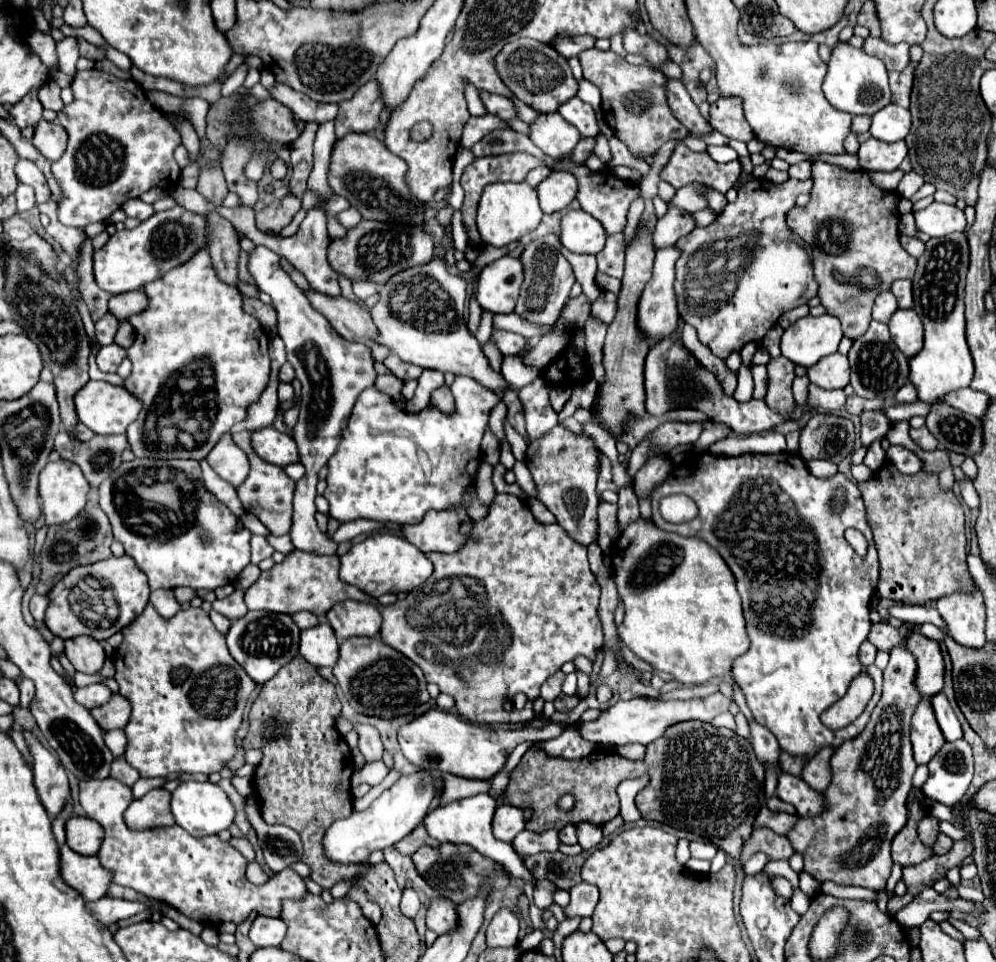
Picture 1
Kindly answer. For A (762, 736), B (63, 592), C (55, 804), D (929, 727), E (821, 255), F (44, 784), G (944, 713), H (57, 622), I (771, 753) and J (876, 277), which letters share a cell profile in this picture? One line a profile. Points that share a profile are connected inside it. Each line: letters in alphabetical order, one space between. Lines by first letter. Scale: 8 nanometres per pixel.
A I
B H
C F
D
E J
G

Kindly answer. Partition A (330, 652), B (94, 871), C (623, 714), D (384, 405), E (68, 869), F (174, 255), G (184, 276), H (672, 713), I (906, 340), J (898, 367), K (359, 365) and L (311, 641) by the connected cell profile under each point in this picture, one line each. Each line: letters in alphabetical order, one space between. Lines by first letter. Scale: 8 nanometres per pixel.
A L
B E
C H
D
F
G
I
J
K

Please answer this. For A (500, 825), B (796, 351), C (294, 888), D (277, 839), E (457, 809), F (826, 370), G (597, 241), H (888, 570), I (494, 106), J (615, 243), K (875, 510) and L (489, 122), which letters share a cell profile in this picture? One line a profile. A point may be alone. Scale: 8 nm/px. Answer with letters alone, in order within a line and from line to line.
A
B
C
D
E
F
G
H K
I
J
L

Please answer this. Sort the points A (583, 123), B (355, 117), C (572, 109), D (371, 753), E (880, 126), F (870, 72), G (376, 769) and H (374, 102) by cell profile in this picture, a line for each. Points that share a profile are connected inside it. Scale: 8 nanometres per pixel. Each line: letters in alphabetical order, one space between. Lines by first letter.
A C
B H
D
E
F
G

